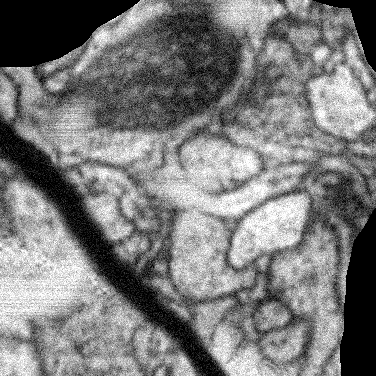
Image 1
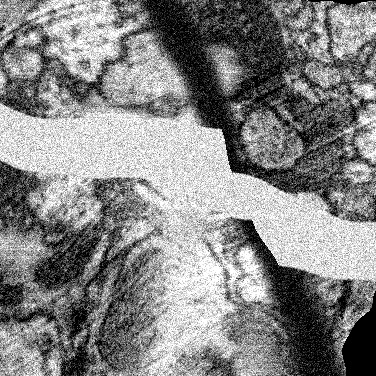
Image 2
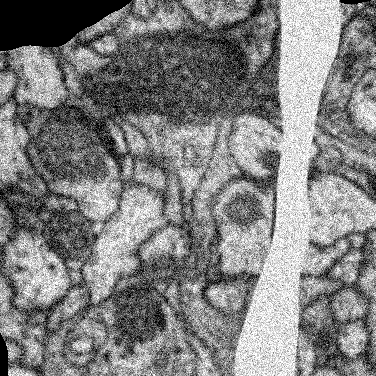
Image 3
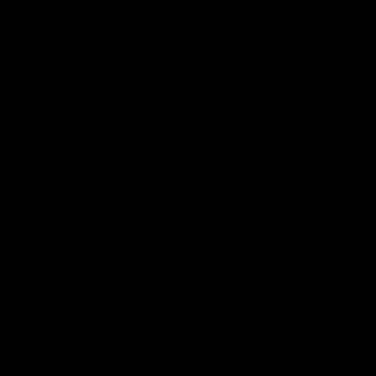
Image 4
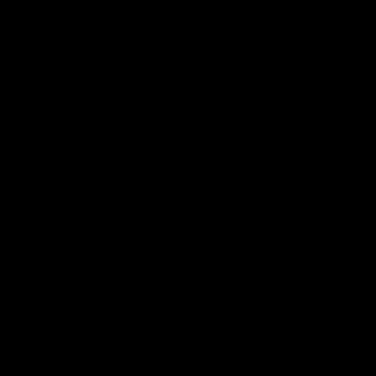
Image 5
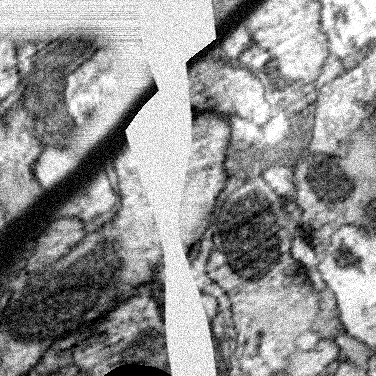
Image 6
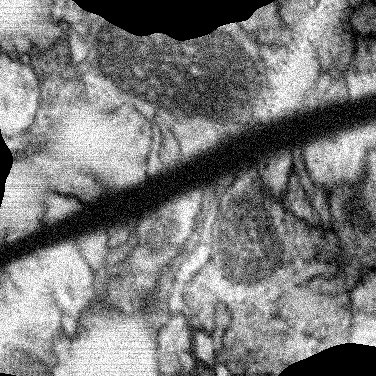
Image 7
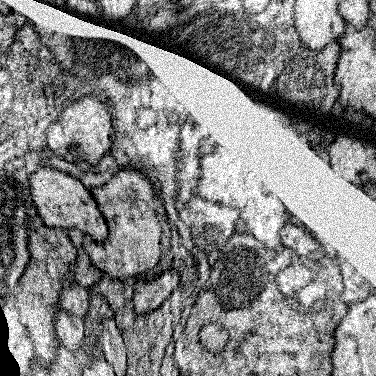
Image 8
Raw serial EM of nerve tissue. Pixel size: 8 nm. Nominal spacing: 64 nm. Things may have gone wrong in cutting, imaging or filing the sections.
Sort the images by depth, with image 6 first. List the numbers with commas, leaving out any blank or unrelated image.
6, 2, 7, 1, 8, 3

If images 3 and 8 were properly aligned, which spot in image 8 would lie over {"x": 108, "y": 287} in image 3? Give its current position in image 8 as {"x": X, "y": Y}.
{"x": 264, "y": 241}

